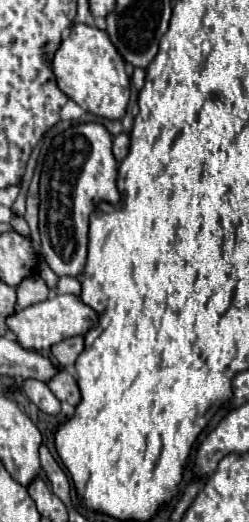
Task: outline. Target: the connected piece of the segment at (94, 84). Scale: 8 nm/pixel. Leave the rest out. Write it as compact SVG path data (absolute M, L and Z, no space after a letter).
M81 23L73 25L53 57L53 71L61 91L85 111L105 119L121 119L125 115L131 97L131 77L127 75L123 57L105 31Z

